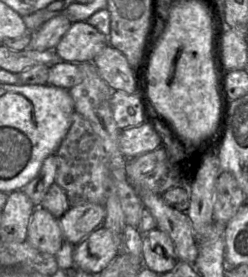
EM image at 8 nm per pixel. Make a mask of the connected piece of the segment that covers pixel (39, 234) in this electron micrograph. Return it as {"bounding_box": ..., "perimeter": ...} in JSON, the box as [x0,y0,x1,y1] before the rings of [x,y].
{"bounding_box":[26,207,64,256],"perimeter":[[[37,207],[28,224],[26,241],[35,249],[55,256],[64,242],[58,219]]]}

